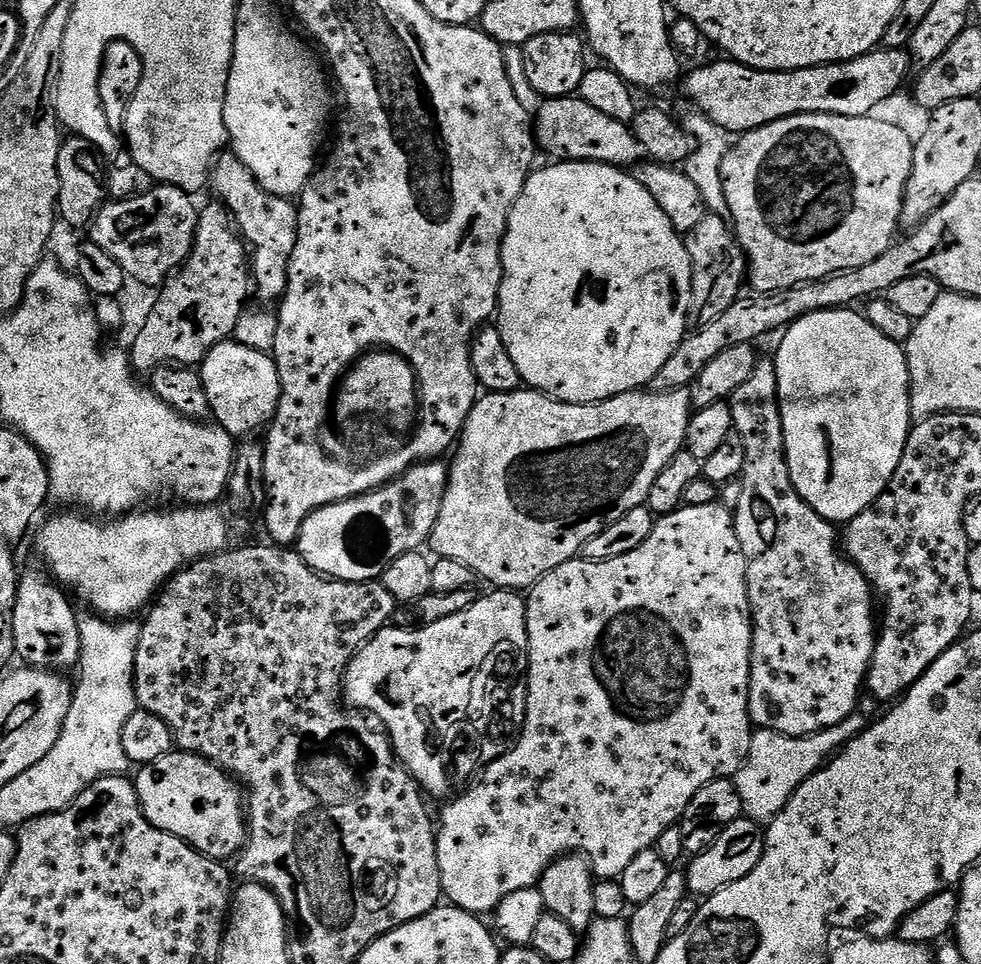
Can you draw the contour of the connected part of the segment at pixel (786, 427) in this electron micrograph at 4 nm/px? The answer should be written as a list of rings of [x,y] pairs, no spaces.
[[[851,307],[847,308],[827,308],[821,312],[815,312],[814,314],[806,314],[802,318],[798,318],[794,323],[789,324],[787,328],[783,329],[782,335],[779,337],[780,349],[774,353],[774,359],[776,361],[776,373],[778,374],[778,398],[780,399],[780,413],[782,414],[782,430],[784,431],[784,449],[786,450],[786,462],[788,463],[788,469],[790,470],[790,482],[794,482],[794,490],[798,490],[798,494],[803,498],[805,502],[816,511],[819,516],[826,518],[830,523],[837,526],[847,526],[851,520],[858,518],[858,514],[862,514],[871,508],[875,504],[876,499],[886,490],[886,486],[890,482],[890,478],[894,478],[894,470],[898,470],[898,462],[902,462],[902,454],[906,450],[906,442],[908,441],[908,434],[912,431],[912,425],[914,423],[914,417],[912,414],[912,383],[910,382],[910,370],[908,369],[908,359],[904,353],[903,347],[894,342],[890,338],[886,338],[886,334],[882,334],[882,330],[878,330],[878,326],[874,326],[868,321],[867,315],[861,314],[860,316]]]

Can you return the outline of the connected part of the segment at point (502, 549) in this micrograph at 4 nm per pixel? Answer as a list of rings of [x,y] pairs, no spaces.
[[[535,390],[489,392],[481,395],[474,410],[470,410],[470,418],[466,418],[466,426],[450,460],[448,485],[442,498],[438,522],[434,522],[430,541],[431,551],[433,553],[436,551],[435,555],[439,559],[457,560],[470,566],[472,573],[479,579],[481,576],[486,583],[492,584],[488,586],[493,589],[531,590],[550,570],[577,559],[583,553],[586,542],[590,542],[594,534],[602,534],[602,530],[606,530],[610,522],[618,522],[622,514],[630,514],[630,510],[647,505],[650,486],[654,486],[654,478],[658,478],[658,474],[662,474],[662,470],[666,470],[668,463],[684,448],[686,430],[693,411],[691,395],[684,390],[679,392],[637,390],[593,404],[563,404],[561,400],[553,400],[551,396],[545,396],[543,392]]]

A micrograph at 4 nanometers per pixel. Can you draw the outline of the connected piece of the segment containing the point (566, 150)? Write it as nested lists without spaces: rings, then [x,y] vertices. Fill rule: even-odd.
[[[579,95],[545,99],[534,113],[534,131],[539,151],[549,152],[560,162],[590,160],[593,164],[635,166],[645,159],[644,148],[627,123],[607,117]]]

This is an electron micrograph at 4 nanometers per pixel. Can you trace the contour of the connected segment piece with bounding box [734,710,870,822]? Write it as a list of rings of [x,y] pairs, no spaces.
[[[857,710],[850,718],[838,722],[838,726],[830,726],[809,736],[787,736],[765,728],[753,731],[750,754],[746,754],[746,762],[742,762],[734,777],[738,798],[742,798],[744,816],[757,822],[774,819],[786,806],[786,802],[790,802],[802,782],[824,767],[829,757],[849,740],[862,735],[870,723],[869,717],[864,717],[862,712]]]

